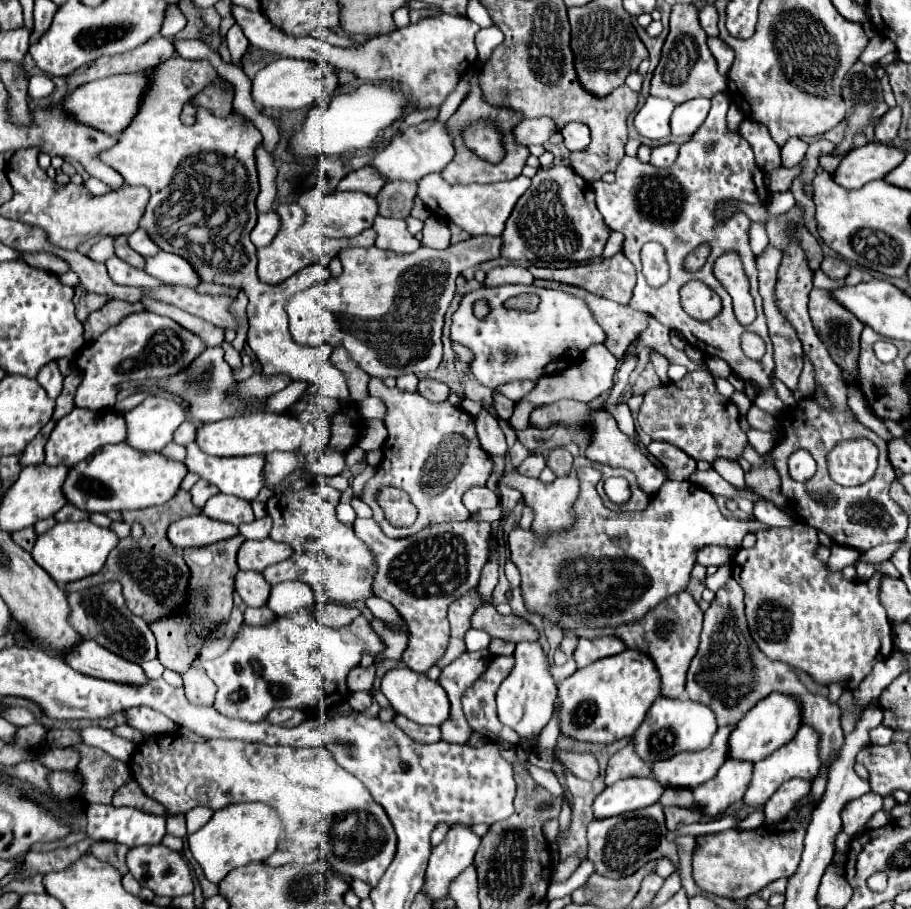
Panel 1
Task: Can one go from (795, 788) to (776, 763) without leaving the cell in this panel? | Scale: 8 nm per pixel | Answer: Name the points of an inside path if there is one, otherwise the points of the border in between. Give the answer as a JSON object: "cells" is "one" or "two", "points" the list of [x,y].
{"cells":"two","points":[[762,808],[782,783],[793,778],[811,781]]}

